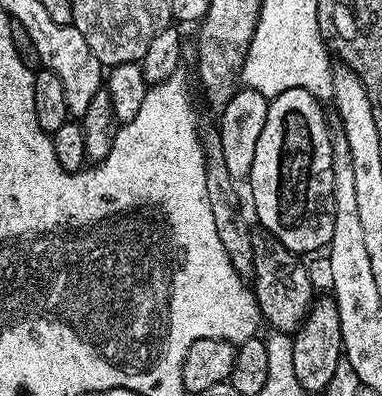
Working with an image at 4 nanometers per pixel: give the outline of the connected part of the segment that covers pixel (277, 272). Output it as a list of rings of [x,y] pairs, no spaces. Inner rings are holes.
[[[284,243],[254,244],[254,274],[253,290],[259,301],[262,318],[272,323],[274,330],[279,333],[295,333],[302,327],[307,313],[311,309],[313,294],[311,295],[311,275],[302,263],[300,256],[291,251]]]

